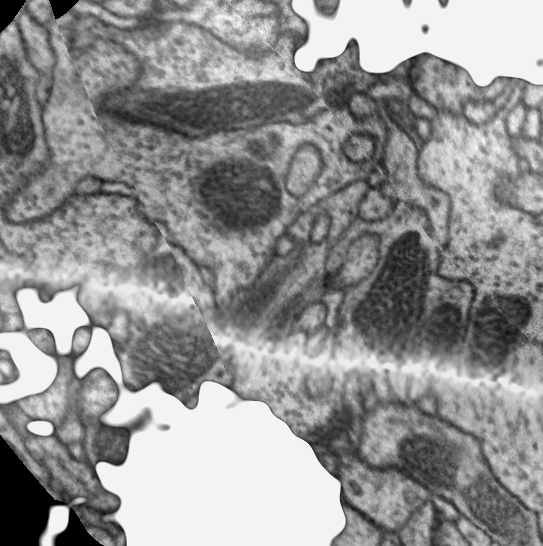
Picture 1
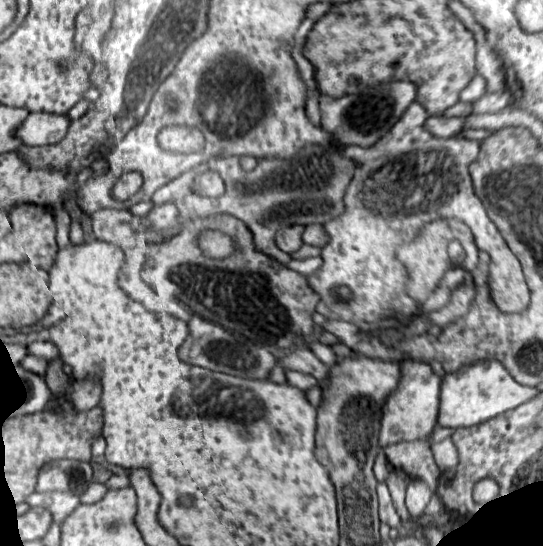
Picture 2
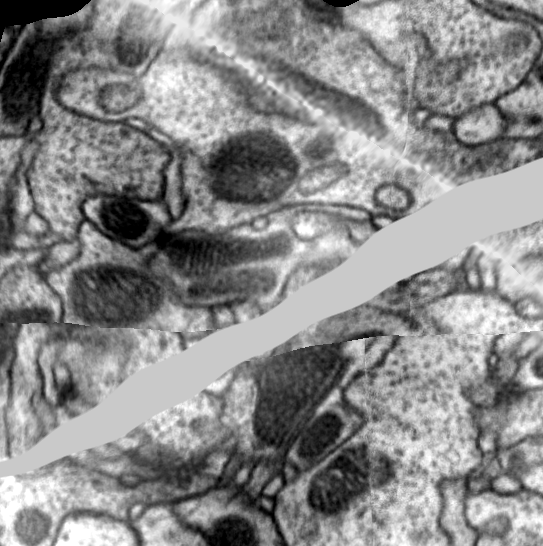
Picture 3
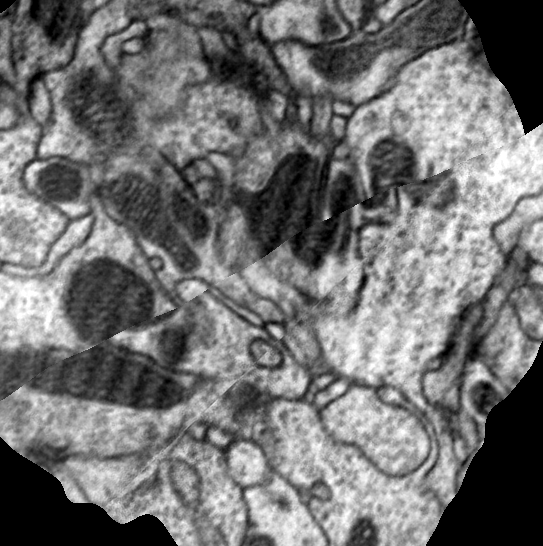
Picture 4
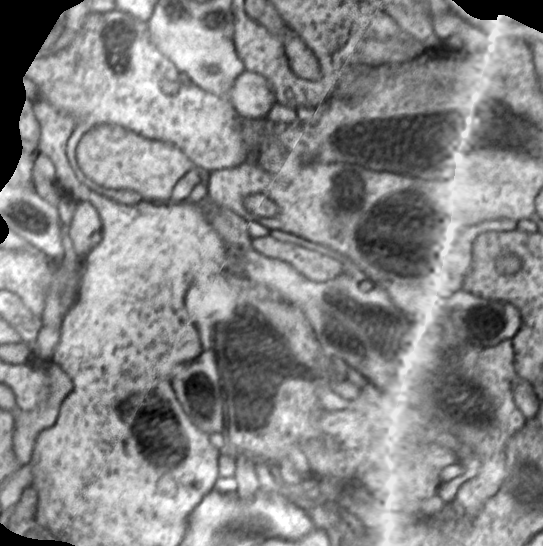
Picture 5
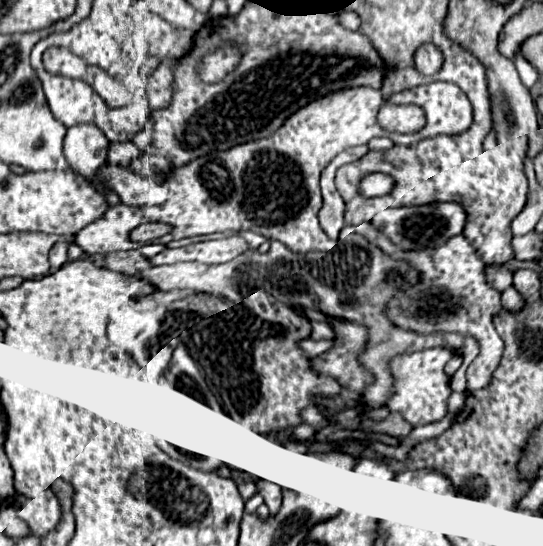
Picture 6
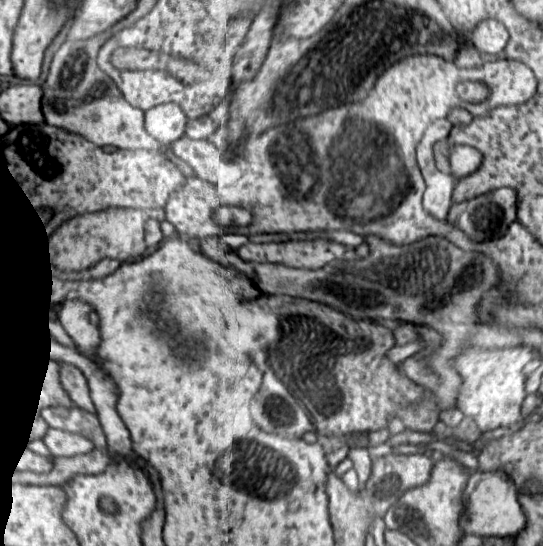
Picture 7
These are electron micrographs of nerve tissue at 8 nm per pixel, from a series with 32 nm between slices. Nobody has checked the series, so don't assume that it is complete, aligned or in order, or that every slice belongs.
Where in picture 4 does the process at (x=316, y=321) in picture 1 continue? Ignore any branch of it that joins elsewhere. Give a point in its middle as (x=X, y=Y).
(x=204, y=188)

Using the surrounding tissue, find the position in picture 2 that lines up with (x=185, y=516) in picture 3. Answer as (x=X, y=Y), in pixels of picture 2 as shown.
(x=397, y=379)

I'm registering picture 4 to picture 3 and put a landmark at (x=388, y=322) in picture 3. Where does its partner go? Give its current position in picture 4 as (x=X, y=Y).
(x=307, y=285)

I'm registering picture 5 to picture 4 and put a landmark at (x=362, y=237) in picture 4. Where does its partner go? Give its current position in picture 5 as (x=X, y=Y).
(x=196, y=342)

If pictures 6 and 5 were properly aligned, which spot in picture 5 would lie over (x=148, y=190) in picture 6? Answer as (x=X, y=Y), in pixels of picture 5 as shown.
(x=283, y=164)

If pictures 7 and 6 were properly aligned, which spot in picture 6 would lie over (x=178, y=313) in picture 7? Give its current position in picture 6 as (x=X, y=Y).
(x=70, y=319)

